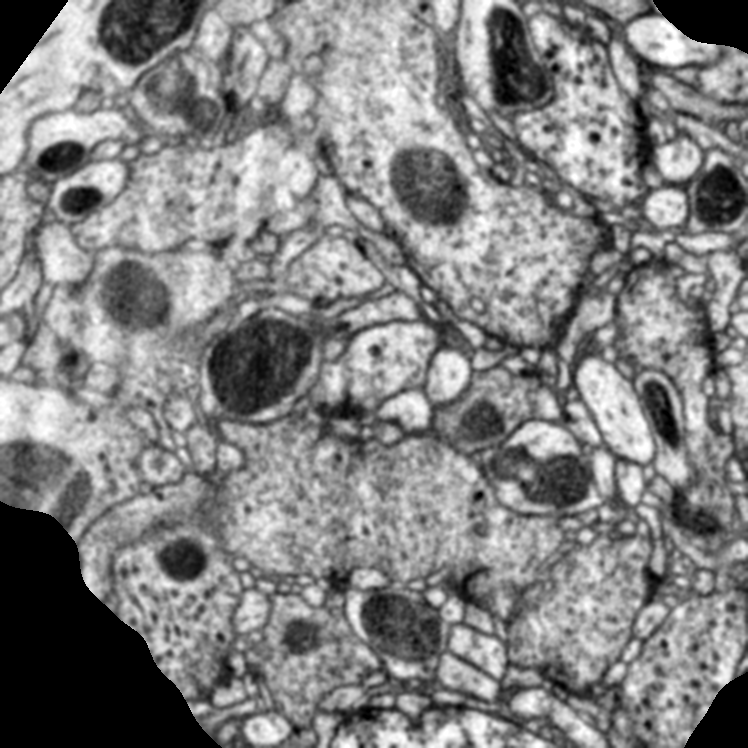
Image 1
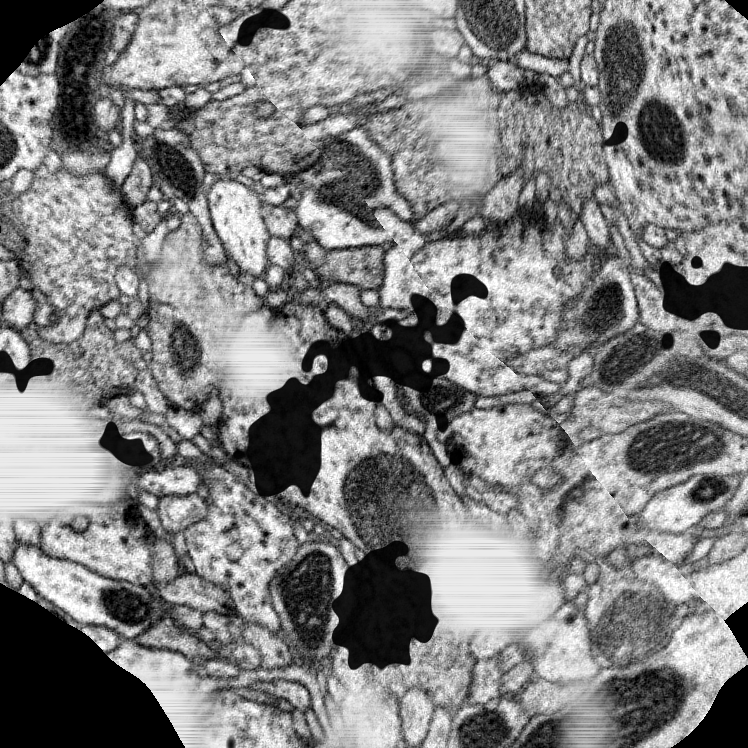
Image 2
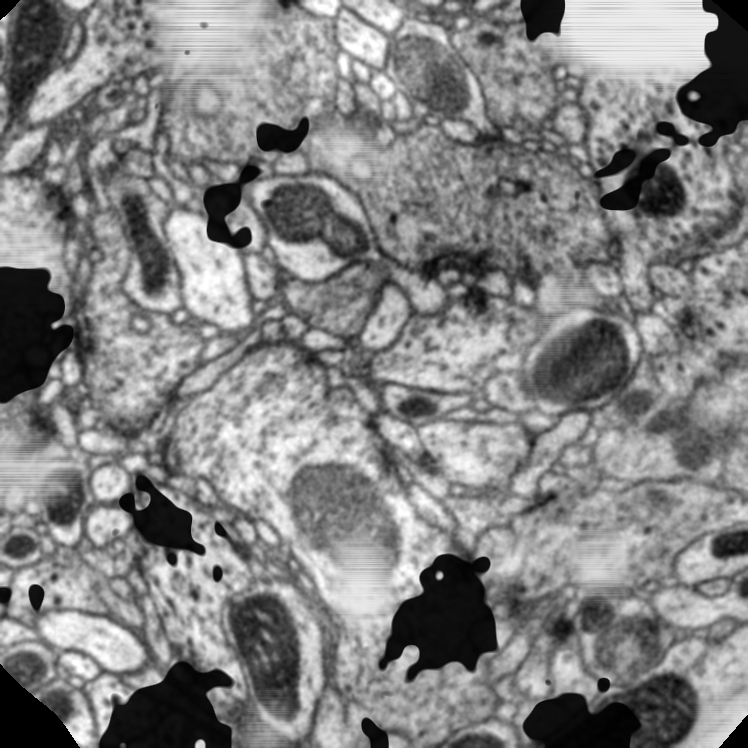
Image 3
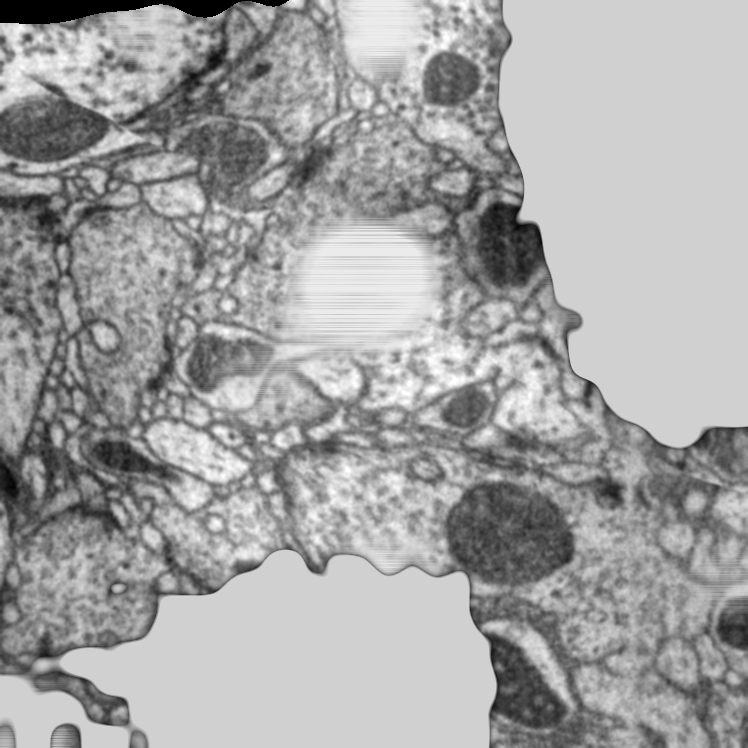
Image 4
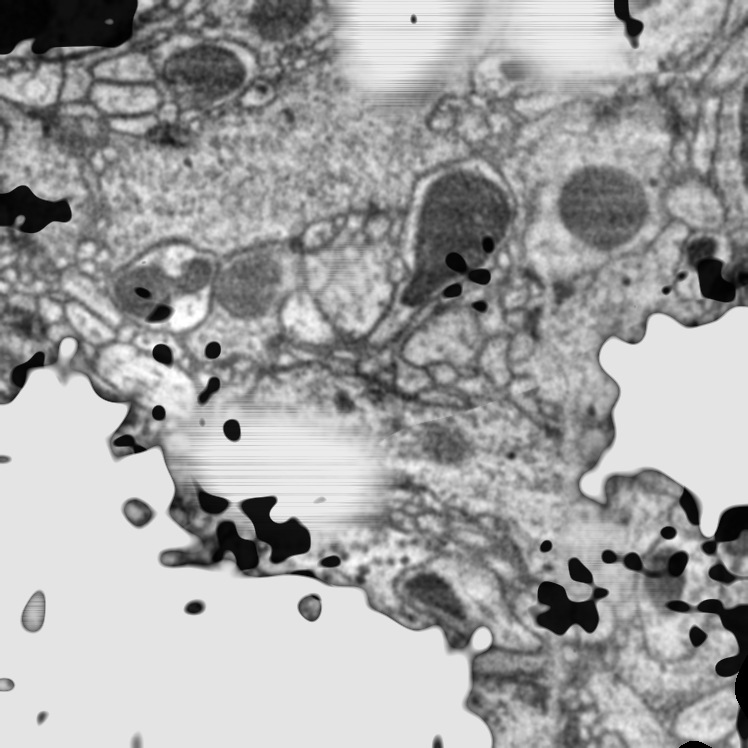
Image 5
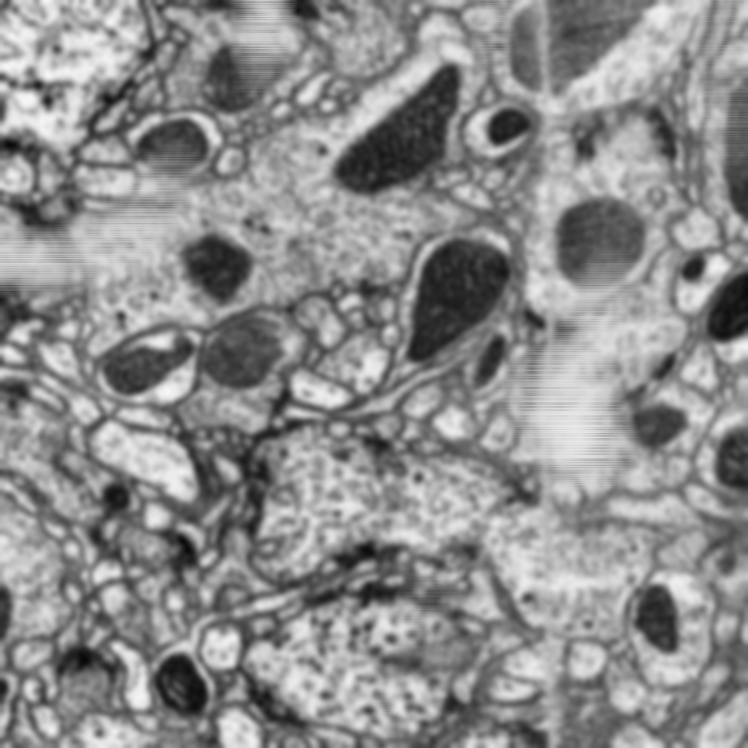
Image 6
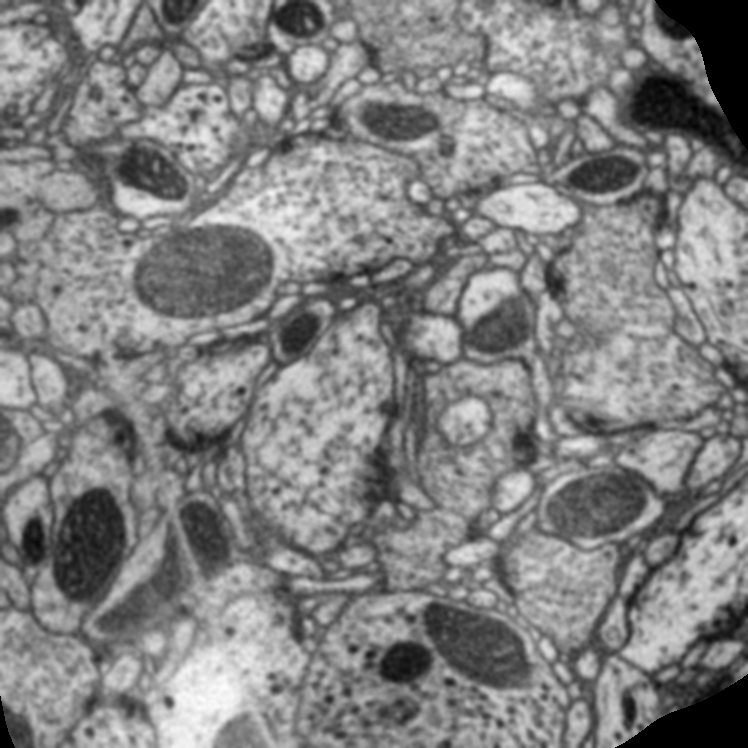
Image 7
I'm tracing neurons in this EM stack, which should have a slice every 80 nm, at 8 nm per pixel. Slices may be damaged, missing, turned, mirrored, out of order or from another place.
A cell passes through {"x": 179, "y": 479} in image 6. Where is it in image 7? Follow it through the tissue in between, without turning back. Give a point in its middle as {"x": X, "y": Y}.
{"x": 538, "y": 208}

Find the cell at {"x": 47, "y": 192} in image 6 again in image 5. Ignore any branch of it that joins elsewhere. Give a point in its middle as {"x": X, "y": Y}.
{"x": 78, "y": 79}

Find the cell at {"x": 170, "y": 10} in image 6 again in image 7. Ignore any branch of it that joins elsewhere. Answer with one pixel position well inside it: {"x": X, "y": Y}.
{"x": 562, "y": 591}

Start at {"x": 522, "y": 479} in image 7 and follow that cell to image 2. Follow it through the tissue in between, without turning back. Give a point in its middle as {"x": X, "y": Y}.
{"x": 502, "y": 77}

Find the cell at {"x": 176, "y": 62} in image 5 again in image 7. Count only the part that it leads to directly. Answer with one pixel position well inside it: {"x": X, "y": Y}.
{"x": 595, "y": 506}

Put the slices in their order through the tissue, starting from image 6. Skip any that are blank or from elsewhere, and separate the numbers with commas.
6, 5, 1, 3, 4, 2, 7

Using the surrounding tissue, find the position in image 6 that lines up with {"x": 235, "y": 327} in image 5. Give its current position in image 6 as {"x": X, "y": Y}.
{"x": 226, "y": 392}

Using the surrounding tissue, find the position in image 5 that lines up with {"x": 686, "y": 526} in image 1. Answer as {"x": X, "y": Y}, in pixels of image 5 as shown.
{"x": 16, "y": 315}

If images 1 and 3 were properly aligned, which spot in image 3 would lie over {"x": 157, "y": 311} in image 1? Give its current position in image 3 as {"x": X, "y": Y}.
{"x": 672, "y": 428}

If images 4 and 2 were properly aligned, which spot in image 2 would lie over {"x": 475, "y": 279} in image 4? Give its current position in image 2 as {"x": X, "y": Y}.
{"x": 541, "y": 325}

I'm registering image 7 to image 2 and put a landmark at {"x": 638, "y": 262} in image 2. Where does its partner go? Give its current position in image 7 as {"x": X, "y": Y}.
{"x": 299, "y": 589}

